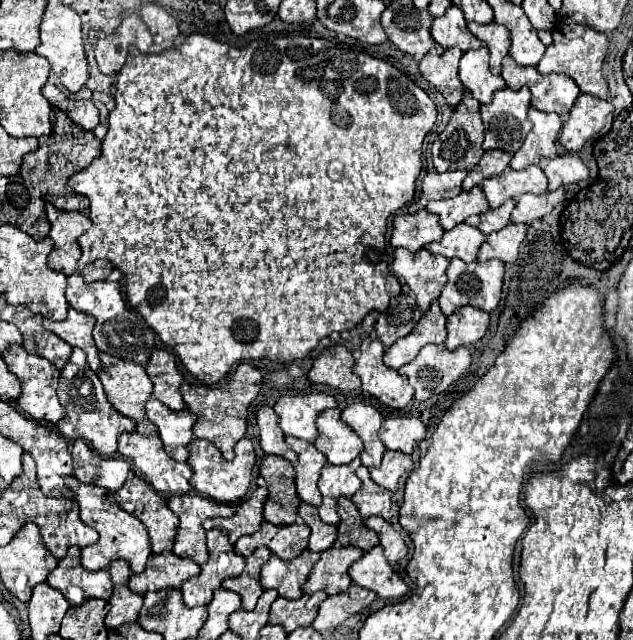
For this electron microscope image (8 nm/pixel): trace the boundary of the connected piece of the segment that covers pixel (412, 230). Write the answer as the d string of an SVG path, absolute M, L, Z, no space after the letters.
M422 209L414 215L394 217L394 231L392 231L390 245L404 247L410 253L416 253L424 245L432 241L440 241L442 235L444 229L440 229L440 221L436 221L436 215Z

